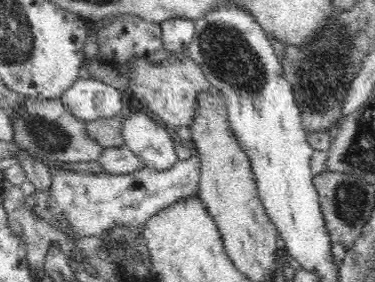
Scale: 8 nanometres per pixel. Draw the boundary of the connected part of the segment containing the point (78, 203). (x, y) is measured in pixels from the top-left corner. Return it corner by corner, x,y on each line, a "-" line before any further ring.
191,155
190,158
185,160
178,160
171,168
167,170
155,170
154,168
141,168
138,171
132,172
131,174
124,174
124,175
115,175
115,174
107,174
105,172
98,173
88,173
88,172
78,172
76,171
53,171
53,183
50,185
50,188
43,193
43,191
39,191
38,189
36,192
31,195
27,196
25,198
25,205
33,211
33,214
35,216
41,216
43,219
47,219
53,227
57,227
59,231
66,232
71,231
71,233
77,233
80,237
83,236
101,236
106,230
109,230
110,228
113,228
117,225
123,225
125,227
131,227
131,228
139,228
149,218
152,216
155,216
157,212
161,212
161,210
165,210
165,208
169,208
169,205
173,204
173,202
179,202
181,200
187,199
188,197
198,196
200,192
200,176
201,176
201,161
199,161
199,156
193,156

